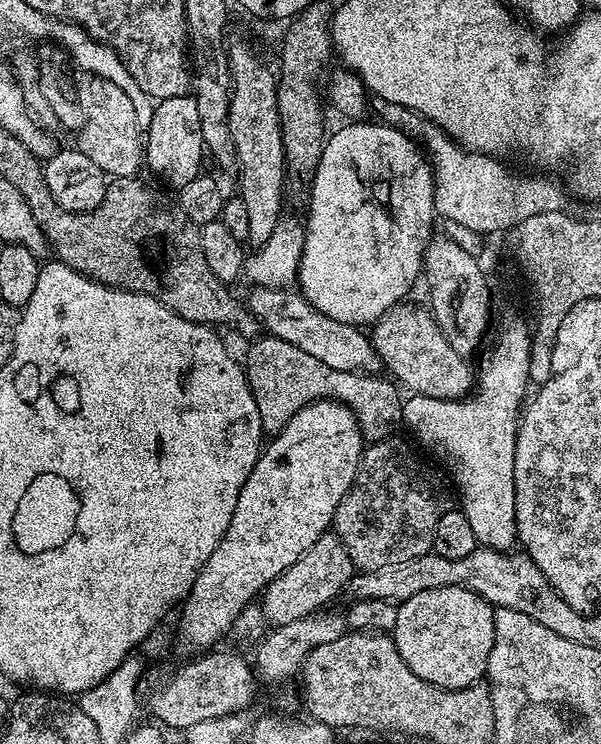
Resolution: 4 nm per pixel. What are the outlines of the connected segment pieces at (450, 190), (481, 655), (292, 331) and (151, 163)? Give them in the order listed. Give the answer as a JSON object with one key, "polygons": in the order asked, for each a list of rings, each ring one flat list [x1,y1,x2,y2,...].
{"polygons":[[[383,102,377,103,376,112,383,123,389,124,392,128,397,128,399,132,407,132,414,134,415,139,422,145,427,157,432,161,432,177,434,178,434,200,436,202,436,215,437,217,449,220,452,224,457,224,460,228,469,228,467,231,472,234,485,234,484,232,500,232,505,230,511,230,516,227,517,224,522,223,526,218,534,218,534,214,542,214,543,212,559,212,565,207,564,205,564,192,555,184,552,180,527,180,524,176,515,176,508,168,503,168,503,163,500,162,486,162,485,156,480,152,472,152,468,148,463,148,459,142,452,140,445,132,438,127,433,120,426,119,422,114,418,114,414,110,410,110,410,106,398,106,397,104,385,104]],[[442,586,434,590,422,590,414,598,403,601,398,607,398,622,390,633,402,654,402,662,426,682,439,688,465,688,477,683,488,671,490,650,494,646,494,618,496,608,474,590,462,586]],[[252,288,249,291,249,296,246,297,246,303,251,312,256,316,257,320,260,321,260,325,263,331,270,336,277,336,282,338,282,342,290,342,290,346,298,346,298,350,306,350,306,354,311,354,313,358,318,358,318,362,324,363,326,366,330,366,330,370,346,370,347,372,366,372,369,374,376,374,381,371,382,363,380,361,379,354,376,353,376,347,372,344,372,337,367,331,361,330,357,325,347,324,346,322,338,322,334,318,326,318,326,314,322,314,320,311,310,303,310,301,301,296,299,291,289,290,287,288]],[[193,95,175,96,159,101,144,134,144,160,146,166,179,190,201,175,202,158,206,149,202,138,201,122,196,99]]]}

